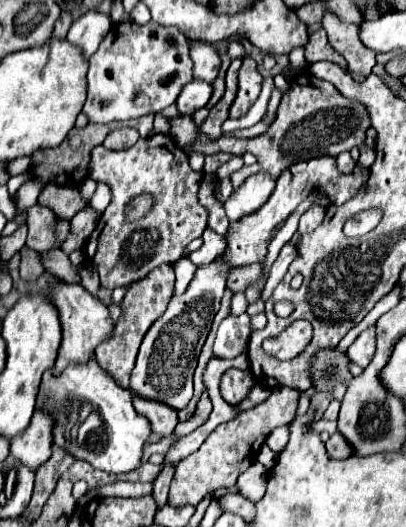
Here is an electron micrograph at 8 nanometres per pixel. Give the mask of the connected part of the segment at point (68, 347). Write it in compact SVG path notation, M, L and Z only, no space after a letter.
M66 282L54 284L50 300L56 304L62 322L62 350L58 352L58 362L52 370L54 376L60 376L68 364L88 362L94 356L96 346L112 336L114 322L110 318L108 306L102 304L98 298L94 298L90 292L86 292L80 284L66 284Z

